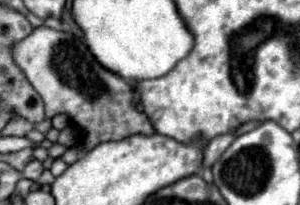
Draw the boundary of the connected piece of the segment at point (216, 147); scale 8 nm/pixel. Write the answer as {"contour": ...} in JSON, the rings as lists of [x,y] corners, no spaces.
{"contour":[[[225,134],[221,138],[213,138],[205,150],[203,150],[203,168],[211,168],[213,162],[217,162],[217,158],[229,148],[229,144],[235,140],[233,134]]]}

